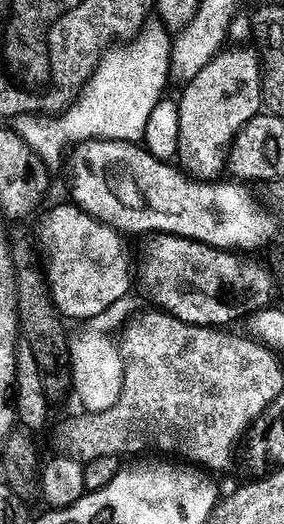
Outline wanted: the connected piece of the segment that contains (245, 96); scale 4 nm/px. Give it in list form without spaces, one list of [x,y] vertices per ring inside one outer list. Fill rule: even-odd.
[[[238,47],[235,51],[222,50],[211,63],[200,69],[200,73],[196,73],[192,82],[181,88],[182,99],[177,100],[177,162],[185,174],[199,181],[218,181],[223,178],[234,139],[240,129],[244,129],[244,125],[248,125],[248,121],[252,121],[252,117],[263,110],[262,60],[259,52],[251,47]]]

